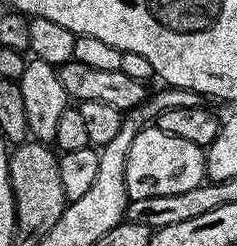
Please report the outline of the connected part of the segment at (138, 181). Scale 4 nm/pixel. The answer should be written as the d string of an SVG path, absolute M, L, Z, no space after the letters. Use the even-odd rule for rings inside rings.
M157 124L143 128L132 140L126 157L126 196L130 202L148 200L148 196L176 196L176 192L188 192L203 185L206 178L206 150L180 140L180 136L168 136Z

